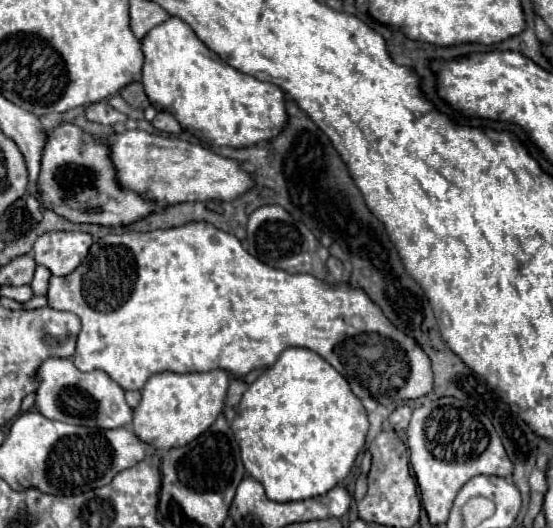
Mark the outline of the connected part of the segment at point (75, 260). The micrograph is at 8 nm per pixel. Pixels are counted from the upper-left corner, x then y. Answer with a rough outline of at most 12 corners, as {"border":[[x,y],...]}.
{"border":[[82,231],[44,233],[34,259],[52,275],[70,275],[92,237]]}

